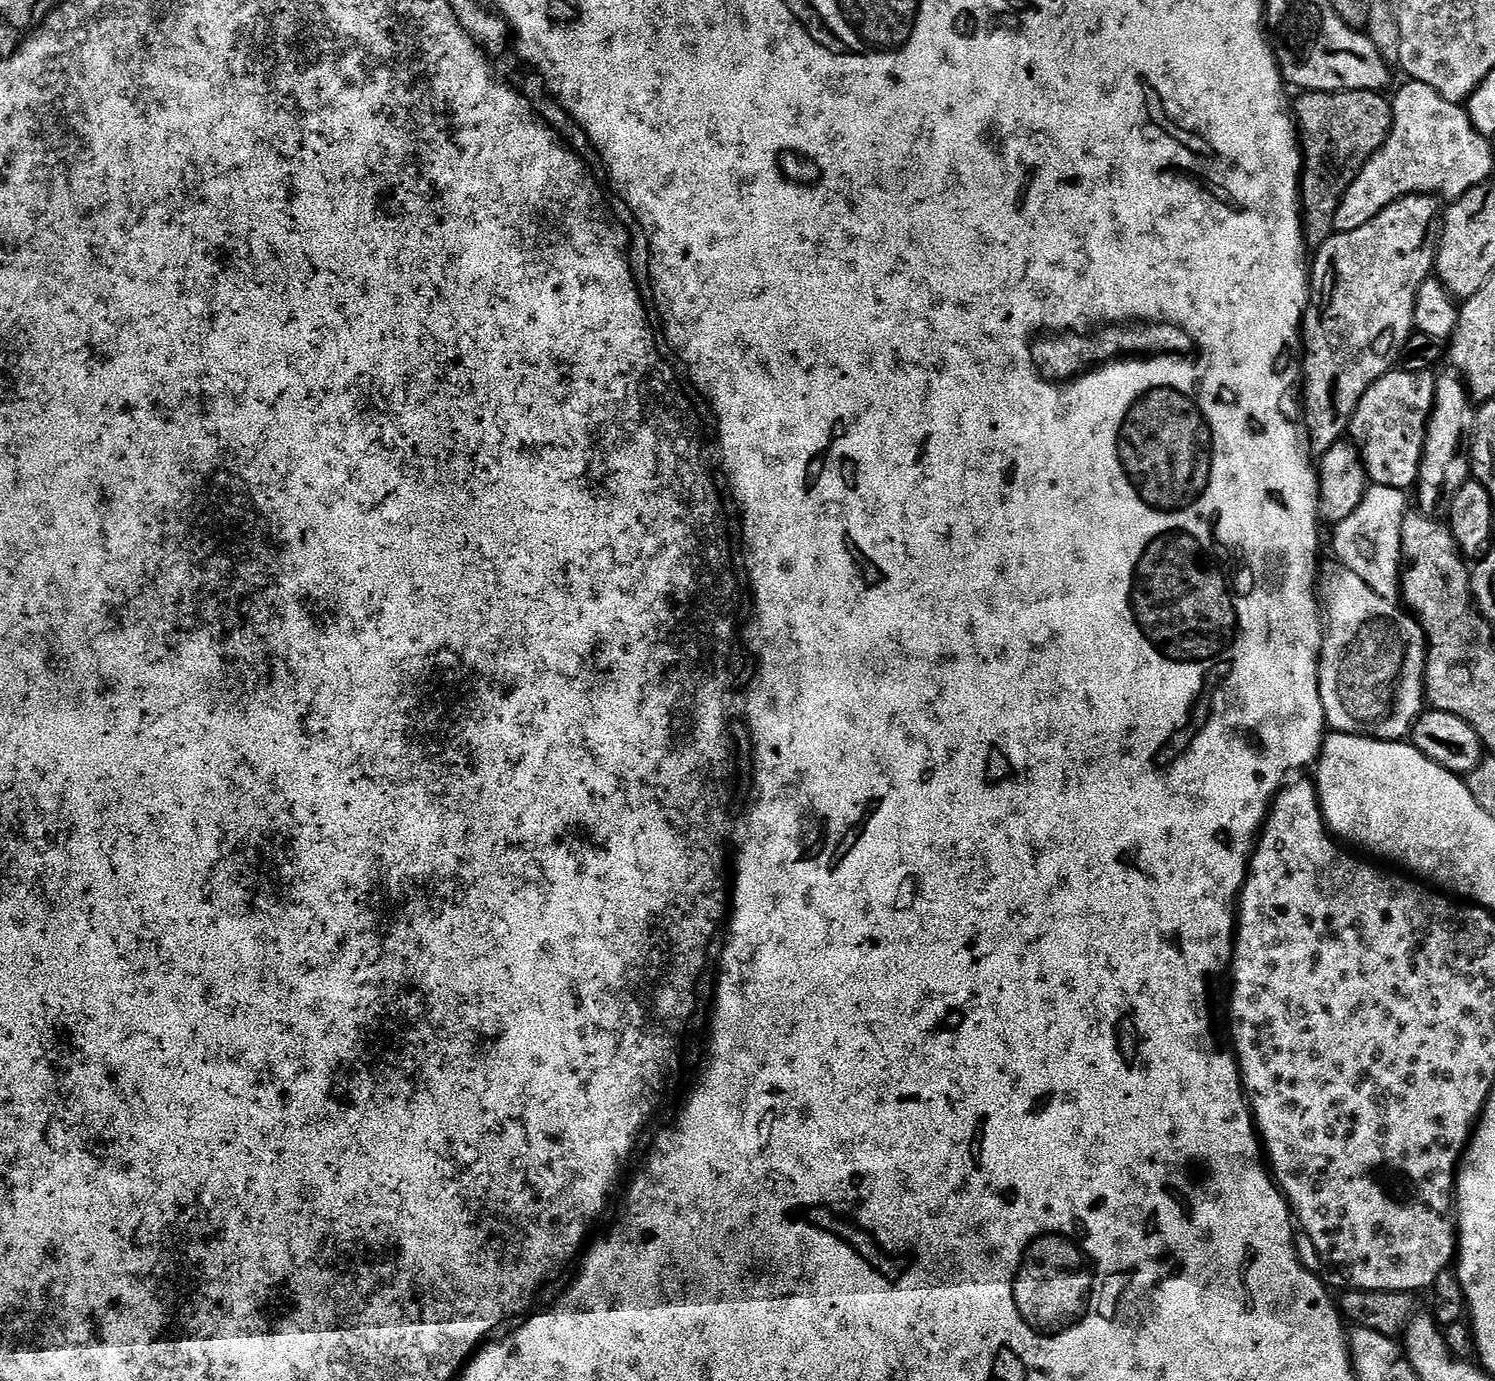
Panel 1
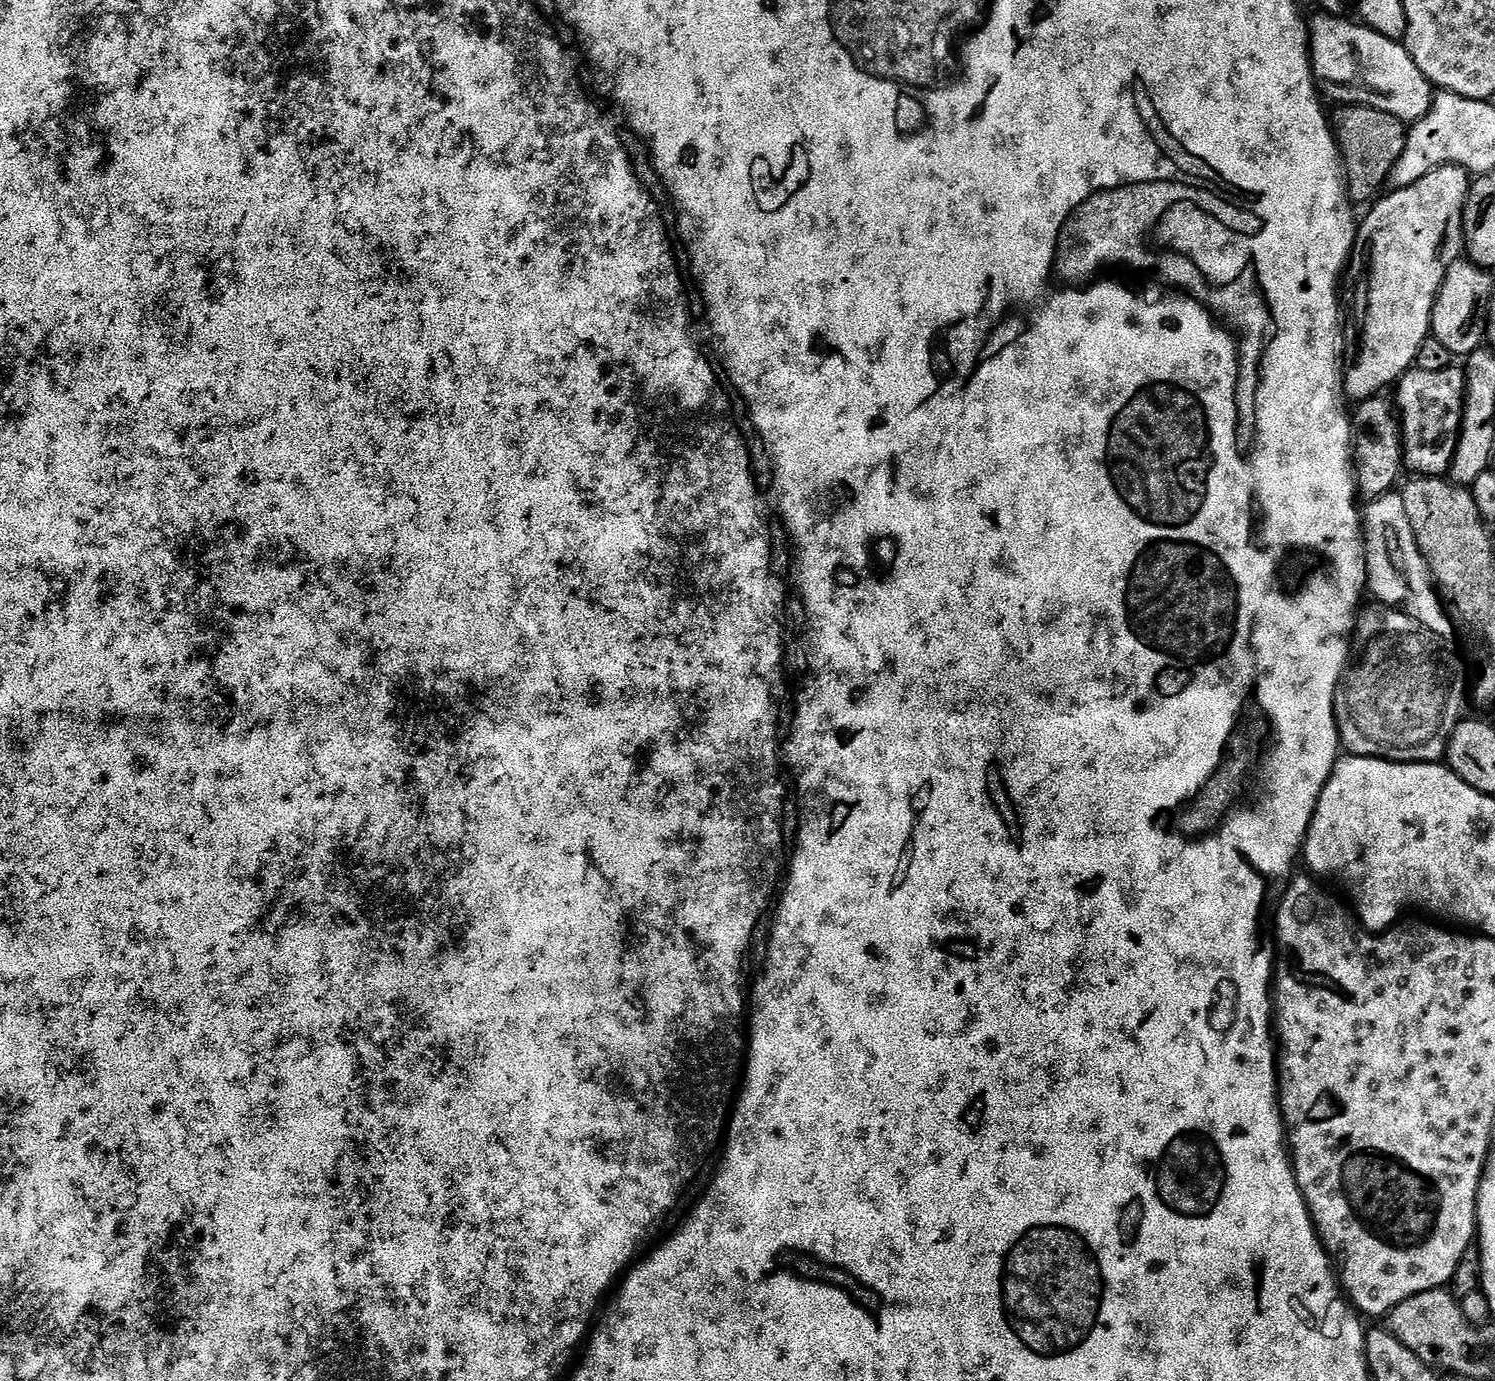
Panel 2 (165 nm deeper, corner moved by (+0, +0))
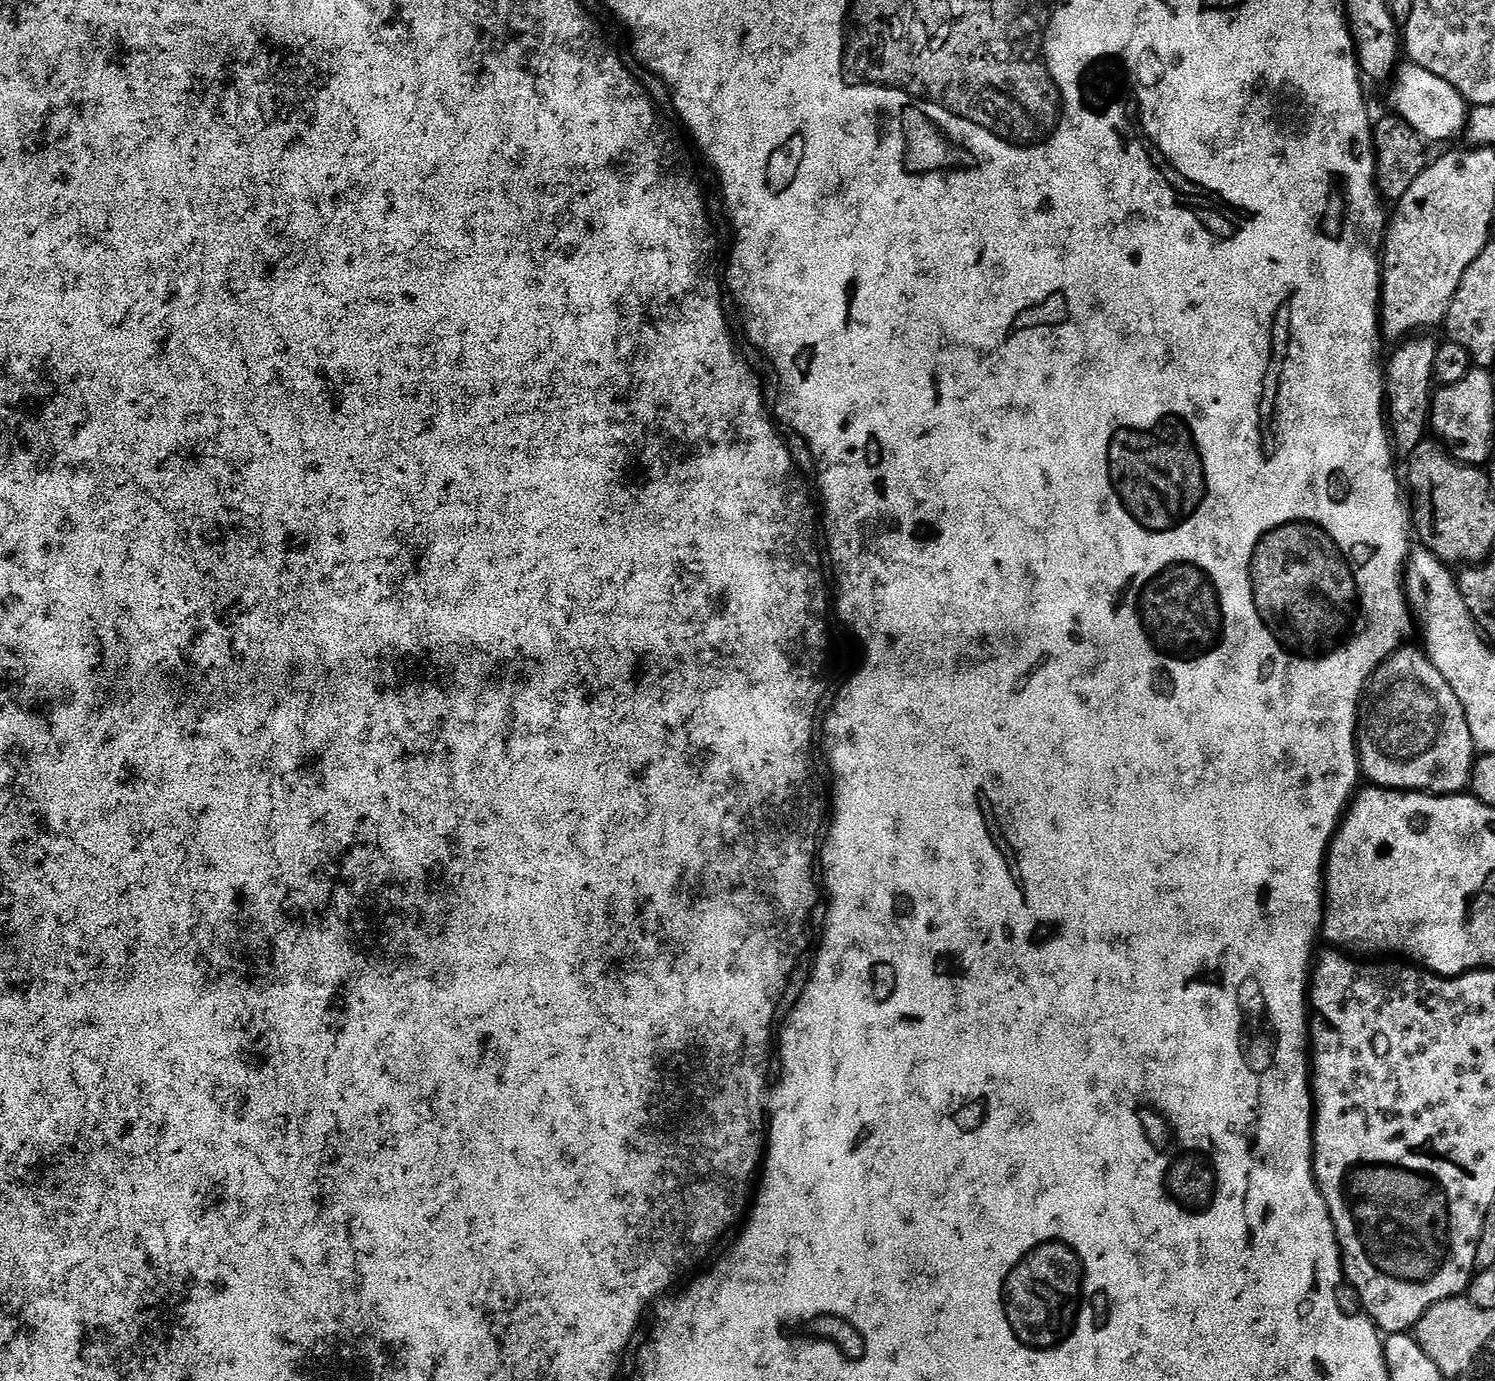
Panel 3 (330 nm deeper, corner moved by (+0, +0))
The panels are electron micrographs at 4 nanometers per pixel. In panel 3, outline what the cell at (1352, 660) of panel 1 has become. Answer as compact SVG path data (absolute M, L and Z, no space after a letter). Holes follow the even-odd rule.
M1401 646L1372 675L1366 699L1356 725L1356 751L1360 754L1360 771L1369 785L1405 792L1431 792L1433 796L1463 793L1472 782L1472 766L1478 749L1472 740L1462 702L1450 690L1446 678L1438 674L1438 666L1427 651Z

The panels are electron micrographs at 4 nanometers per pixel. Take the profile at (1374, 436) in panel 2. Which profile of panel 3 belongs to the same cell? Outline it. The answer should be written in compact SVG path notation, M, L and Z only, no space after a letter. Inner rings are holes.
M1412 334L1395 345L1392 357L1387 357L1384 370L1384 395L1386 397L1386 423L1395 451L1407 458L1414 454L1418 442L1426 439L1432 419L1432 393L1434 356L1438 354L1437 337L1432 334Z

